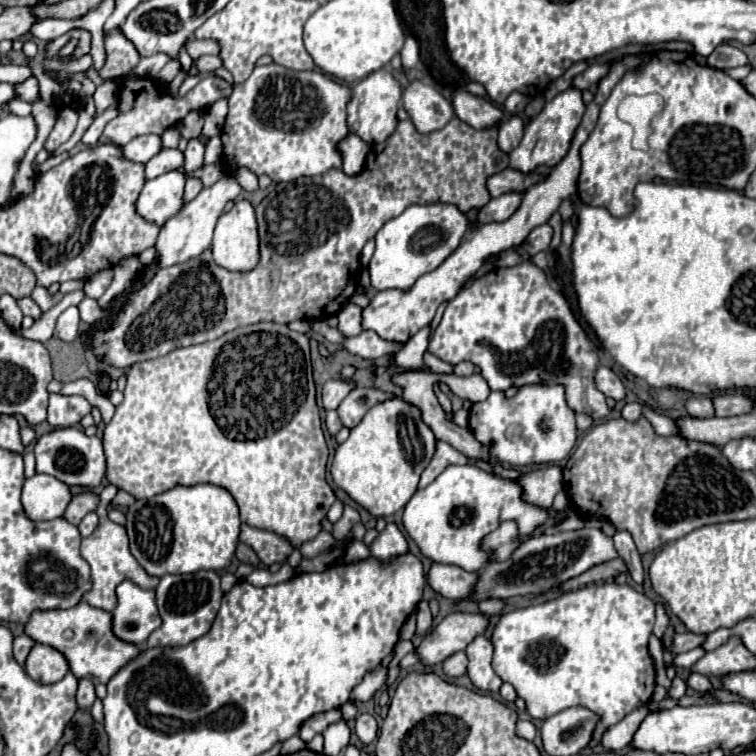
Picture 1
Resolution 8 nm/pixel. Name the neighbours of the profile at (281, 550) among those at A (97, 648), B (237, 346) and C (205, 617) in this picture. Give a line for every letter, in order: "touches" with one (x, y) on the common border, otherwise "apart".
A: apart
B: touches (270, 531)
C: apart

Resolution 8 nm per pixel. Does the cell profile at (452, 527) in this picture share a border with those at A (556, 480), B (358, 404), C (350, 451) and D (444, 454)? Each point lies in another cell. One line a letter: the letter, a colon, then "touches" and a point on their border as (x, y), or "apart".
A: touches (531, 501)
B: apart
C: touches (409, 499)
D: touches (444, 469)

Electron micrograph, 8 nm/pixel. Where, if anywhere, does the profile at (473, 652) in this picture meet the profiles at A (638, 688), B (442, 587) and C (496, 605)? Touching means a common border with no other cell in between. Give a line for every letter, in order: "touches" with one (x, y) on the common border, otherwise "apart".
A: touches (492, 659)
B: apart
C: apart

